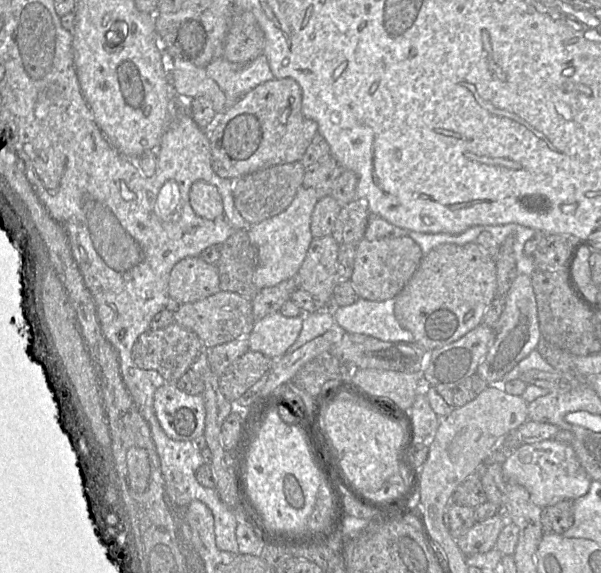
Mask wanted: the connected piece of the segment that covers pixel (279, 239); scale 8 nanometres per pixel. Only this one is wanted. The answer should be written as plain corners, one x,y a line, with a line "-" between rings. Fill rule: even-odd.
301,186
291,204
282,213
247,226
249,239
258,251
258,263
253,275
253,283
258,290
288,279
296,279
313,239
311,215
318,200
315,189

